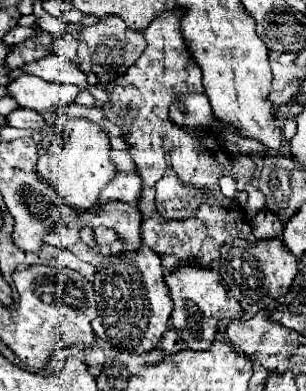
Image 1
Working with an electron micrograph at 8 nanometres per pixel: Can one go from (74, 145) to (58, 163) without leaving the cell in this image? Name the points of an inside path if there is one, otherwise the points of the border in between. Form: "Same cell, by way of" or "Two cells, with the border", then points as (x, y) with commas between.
Same cell, by way of (70, 157)

